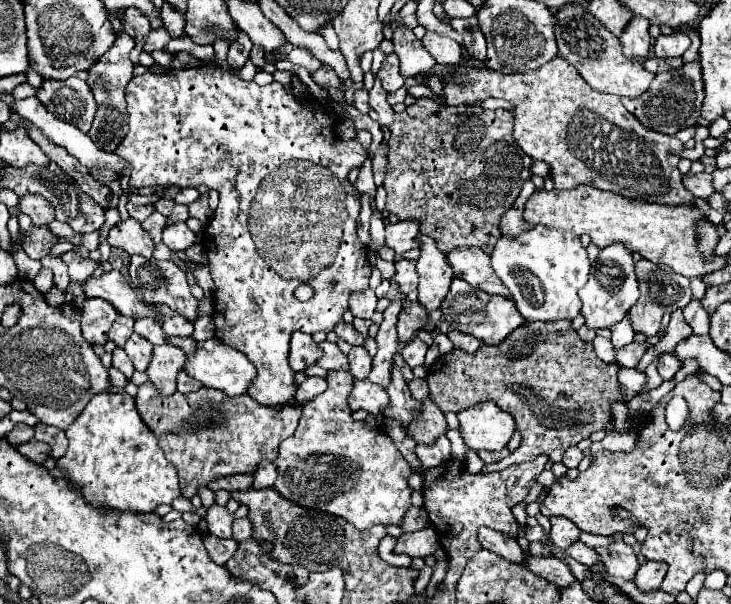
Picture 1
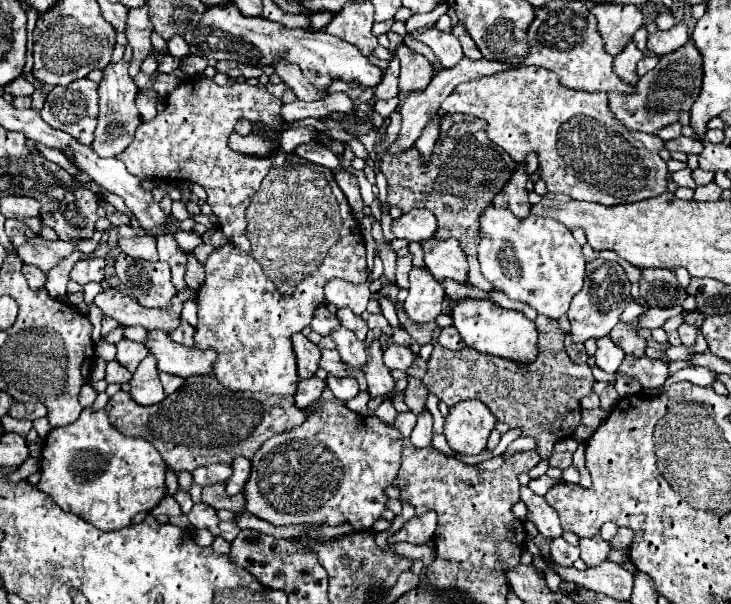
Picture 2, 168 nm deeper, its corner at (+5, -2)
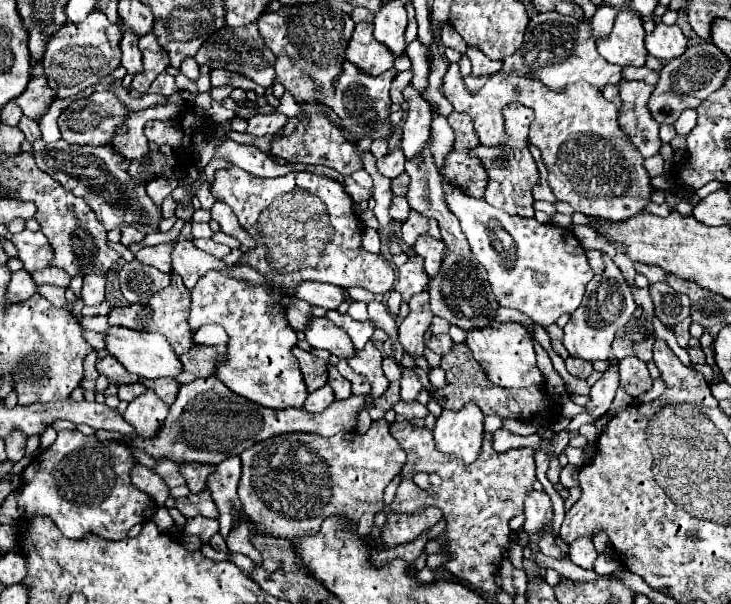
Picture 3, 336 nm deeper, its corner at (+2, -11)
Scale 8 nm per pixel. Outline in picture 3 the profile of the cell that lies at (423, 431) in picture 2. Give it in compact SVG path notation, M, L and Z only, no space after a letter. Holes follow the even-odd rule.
M397 402L397 406L393 408L397 414L401 414L403 418L407 418L407 420L425 420L427 418L427 414L429 414L429 410L423 406L423 404L419 404L419 402Z

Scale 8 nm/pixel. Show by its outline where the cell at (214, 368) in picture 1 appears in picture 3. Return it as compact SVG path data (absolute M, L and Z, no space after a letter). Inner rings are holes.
M109 328L107 330L107 350L111 356L115 356L129 372L139 374L141 378L175 378L181 368L181 360L175 356L175 350L171 350L171 344L167 344L165 336L159 332L139 332L129 328Z

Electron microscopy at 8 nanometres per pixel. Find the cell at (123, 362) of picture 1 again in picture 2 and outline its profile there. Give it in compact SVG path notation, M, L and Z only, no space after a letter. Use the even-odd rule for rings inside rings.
M110 361L108 363L108 369L106 369L106 383L128 383L130 381L130 373L124 369L124 367L120 367L120 363L114 363L114 361Z

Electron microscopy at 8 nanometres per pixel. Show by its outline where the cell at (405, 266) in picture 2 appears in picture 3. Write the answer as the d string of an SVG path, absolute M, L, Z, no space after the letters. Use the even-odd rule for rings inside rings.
M413 256L397 270L395 290L401 292L403 302L409 302L413 294L423 292L427 288L427 282L429 282L429 276L423 270L423 260L419 256Z

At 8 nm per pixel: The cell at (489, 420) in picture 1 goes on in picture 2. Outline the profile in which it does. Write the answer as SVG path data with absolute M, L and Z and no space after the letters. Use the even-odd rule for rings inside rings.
M478 399L460 401L450 407L448 417L444 419L444 437L452 451L460 455L478 455L486 449L494 423L496 417Z

